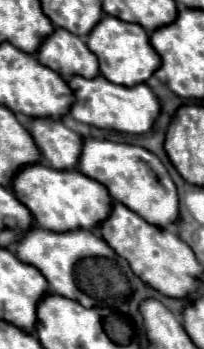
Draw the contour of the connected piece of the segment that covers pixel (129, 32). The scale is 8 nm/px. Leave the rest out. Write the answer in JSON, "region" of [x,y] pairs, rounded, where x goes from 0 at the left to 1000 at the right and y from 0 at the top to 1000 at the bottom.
{"region":[[[510,46],[441,92],[422,126],[490,172],[490,212],[559,241],[598,246],[696,241],[784,195],[784,160],[735,132],[725,92],[696,86],[696,74],[676,69],[627,69],[559,46]]]}

